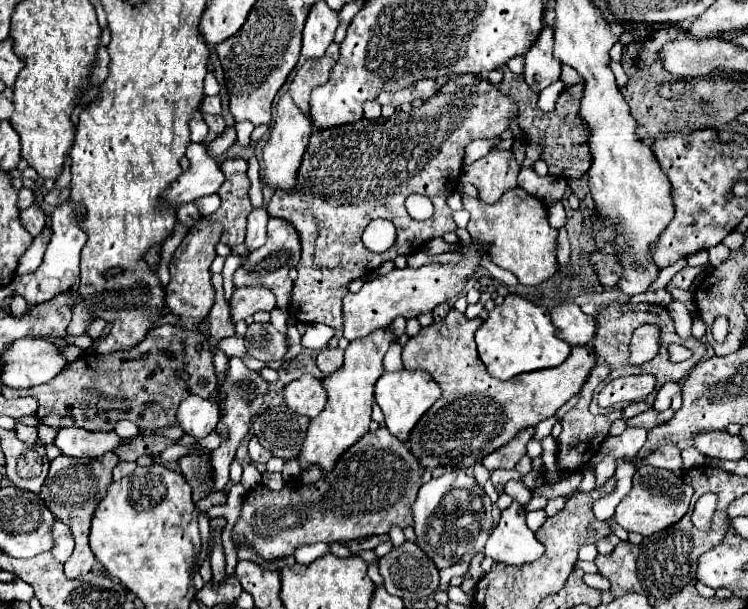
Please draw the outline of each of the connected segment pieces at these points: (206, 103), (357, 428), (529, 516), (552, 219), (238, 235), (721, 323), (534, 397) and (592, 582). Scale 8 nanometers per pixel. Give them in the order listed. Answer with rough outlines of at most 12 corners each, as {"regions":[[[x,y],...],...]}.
{"regions":[[[205,97],[201,111],[221,115],[221,97]],[[379,329],[345,349],[323,379],[301,469],[331,471],[369,431],[373,387],[397,335]],[[544,510],[526,513],[526,523],[533,532],[543,525]],[[563,201],[549,203],[549,223],[559,229],[565,225]],[[247,161],[221,163],[221,243],[243,243],[249,203]],[[717,317],[712,325],[716,341],[724,341],[729,329],[728,319]],[[451,309],[403,347],[441,399],[407,439],[423,469],[467,469],[553,417],[597,361],[499,381]],[[585,573],[585,583],[599,591],[609,589],[609,581],[599,573]]]}

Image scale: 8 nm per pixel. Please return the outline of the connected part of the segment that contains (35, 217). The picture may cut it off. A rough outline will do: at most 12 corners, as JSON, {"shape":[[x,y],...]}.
{"shape":[[39,205],[21,211],[21,225],[33,237],[45,227]]}

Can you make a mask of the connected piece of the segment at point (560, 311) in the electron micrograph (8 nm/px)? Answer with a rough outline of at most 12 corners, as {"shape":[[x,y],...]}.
{"shape":[[573,301],[551,309],[551,323],[571,345],[589,345],[595,319]]}

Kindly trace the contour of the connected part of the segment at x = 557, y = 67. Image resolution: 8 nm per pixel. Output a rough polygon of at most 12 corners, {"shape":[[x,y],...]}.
{"shape":[[553,23],[525,53],[523,77],[539,93],[561,75]]}

